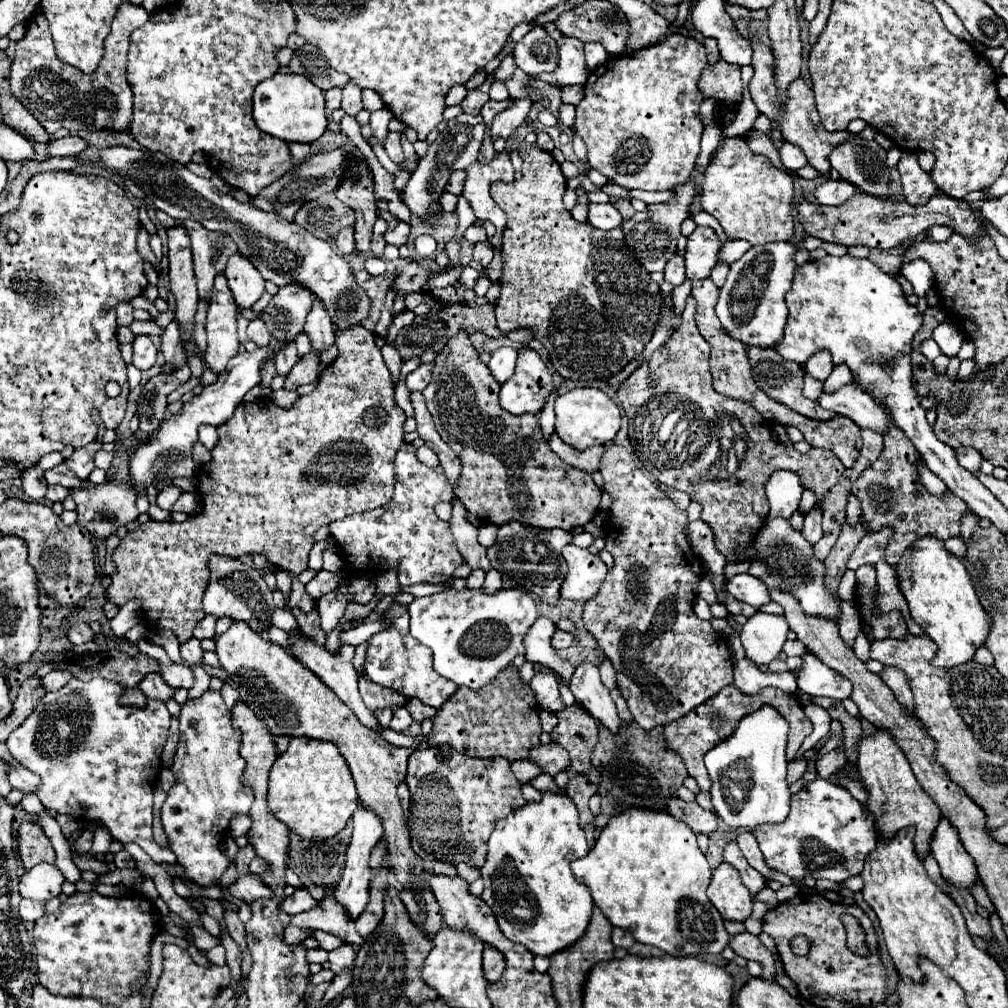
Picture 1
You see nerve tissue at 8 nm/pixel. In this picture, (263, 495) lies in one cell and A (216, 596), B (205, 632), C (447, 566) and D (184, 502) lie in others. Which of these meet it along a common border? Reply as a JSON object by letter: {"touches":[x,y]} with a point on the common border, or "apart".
{"A":{"touches":[210,574]},"B":{"touches":[196,626]},"C":{"touches":[382,504]},"D":{"touches":[201,504]}}

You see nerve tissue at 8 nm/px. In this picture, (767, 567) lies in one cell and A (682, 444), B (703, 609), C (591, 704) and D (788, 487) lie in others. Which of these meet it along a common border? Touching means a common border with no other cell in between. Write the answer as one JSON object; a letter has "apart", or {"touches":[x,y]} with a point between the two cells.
{"A":{"touches":[760,529]},"B":"apart","C":"apart","D":{"touches":[778,517]}}

